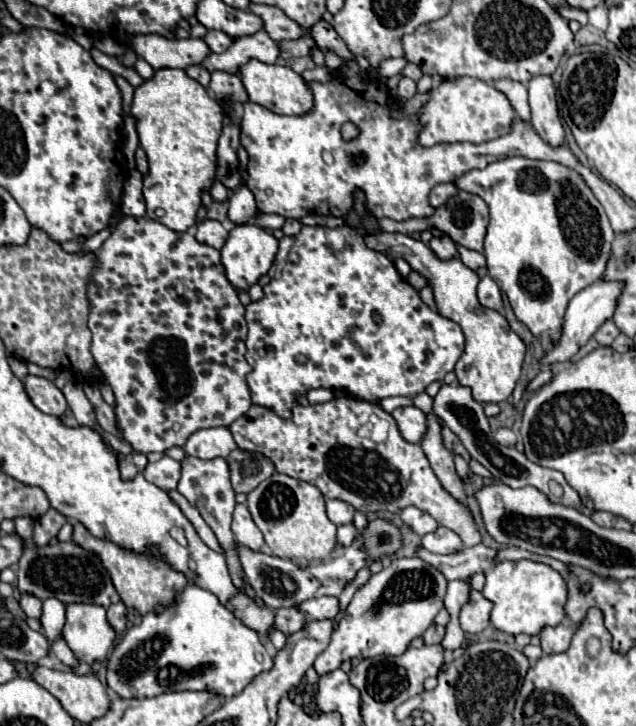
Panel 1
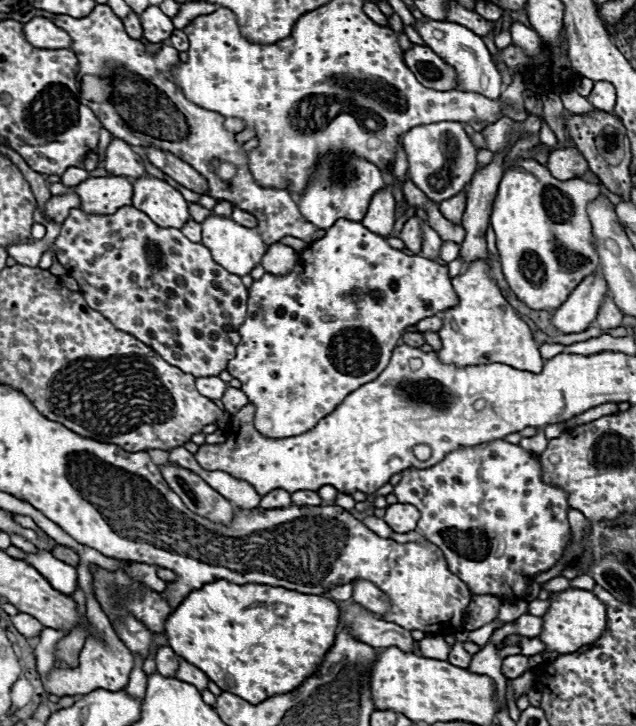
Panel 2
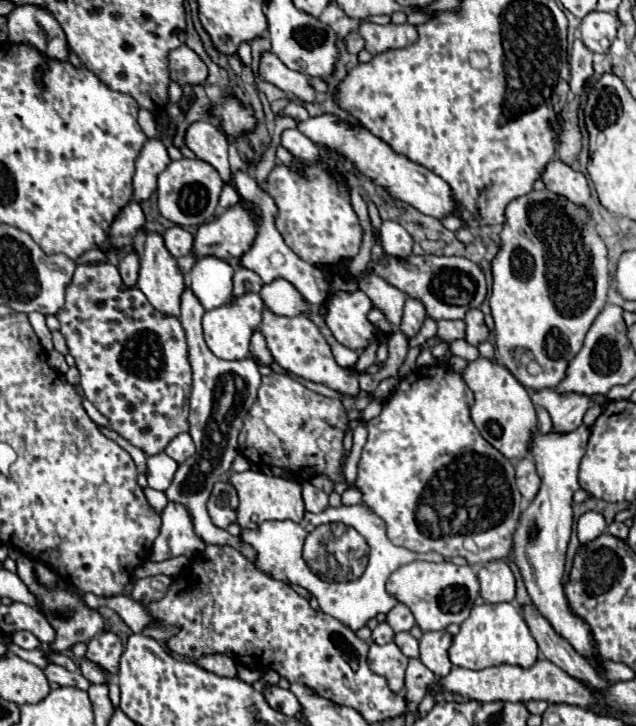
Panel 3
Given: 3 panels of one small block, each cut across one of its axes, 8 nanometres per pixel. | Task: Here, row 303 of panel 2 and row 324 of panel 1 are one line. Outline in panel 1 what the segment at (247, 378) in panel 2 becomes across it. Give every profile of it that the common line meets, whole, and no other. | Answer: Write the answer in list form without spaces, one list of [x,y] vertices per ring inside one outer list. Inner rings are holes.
[[[302,226],[302,230],[296,236],[284,236],[278,244],[278,252],[276,252],[272,268],[268,270],[268,276],[270,276],[270,284],[264,286],[264,298],[246,306],[246,320],[248,320],[246,362],[252,366],[252,372],[246,376],[246,380],[252,392],[252,402],[272,408],[274,412],[280,412],[280,416],[288,416],[288,408],[296,404],[296,396],[306,394],[312,388],[328,388],[328,390],[342,388],[350,396],[366,400],[366,402],[378,402],[380,398],[388,398],[388,396],[414,396],[418,392],[424,392],[428,384],[436,380],[442,382],[444,376],[454,370],[456,360],[464,352],[464,334],[460,332],[460,326],[440,316],[436,310],[428,308],[418,296],[418,292],[398,274],[394,262],[380,252],[372,252],[364,244],[364,238],[348,226],[342,226],[342,228]]]

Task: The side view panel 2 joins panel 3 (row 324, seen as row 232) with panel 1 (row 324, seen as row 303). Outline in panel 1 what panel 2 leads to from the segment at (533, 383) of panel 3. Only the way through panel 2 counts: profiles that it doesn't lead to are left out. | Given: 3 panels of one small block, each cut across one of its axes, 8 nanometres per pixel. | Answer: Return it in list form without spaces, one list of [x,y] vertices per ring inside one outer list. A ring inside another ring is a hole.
[[[506,158],[488,164],[484,170],[470,170],[454,180],[456,188],[478,194],[490,208],[490,224],[484,238],[484,256],[488,274],[498,282],[500,290],[508,296],[516,318],[536,336],[548,338],[548,348],[556,346],[562,336],[564,312],[574,294],[594,284],[606,272],[616,238],[602,204],[586,186],[576,170],[558,162]]]

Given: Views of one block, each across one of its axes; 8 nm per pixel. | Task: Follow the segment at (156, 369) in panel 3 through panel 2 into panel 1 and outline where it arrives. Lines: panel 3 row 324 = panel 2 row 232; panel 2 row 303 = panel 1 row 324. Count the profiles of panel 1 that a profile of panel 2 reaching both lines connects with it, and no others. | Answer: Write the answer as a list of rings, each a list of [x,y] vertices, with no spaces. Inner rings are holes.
[[[124,216],[94,254],[98,264],[88,278],[90,350],[104,380],[112,386],[122,440],[134,452],[162,454],[174,446],[184,446],[196,430],[228,426],[248,412],[252,406],[246,384],[252,368],[244,358],[248,328],[238,292],[224,280],[220,252],[196,242],[192,234],[172,232],[148,216]]]

